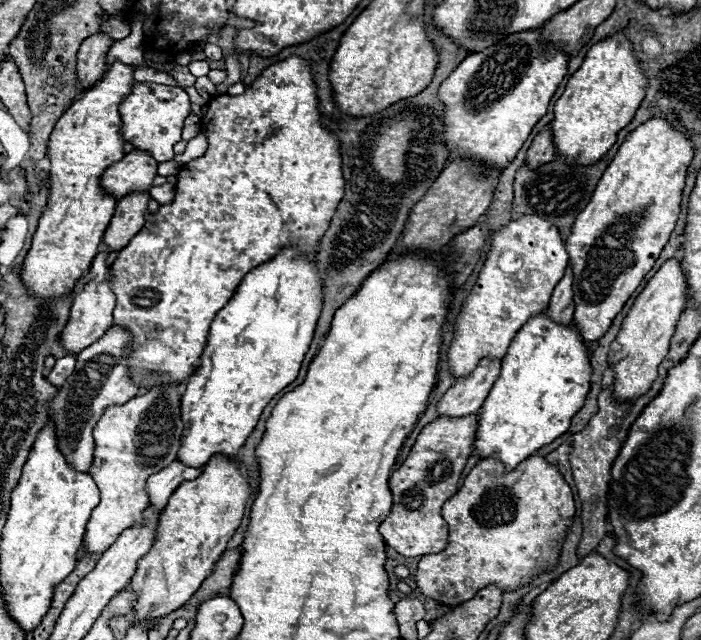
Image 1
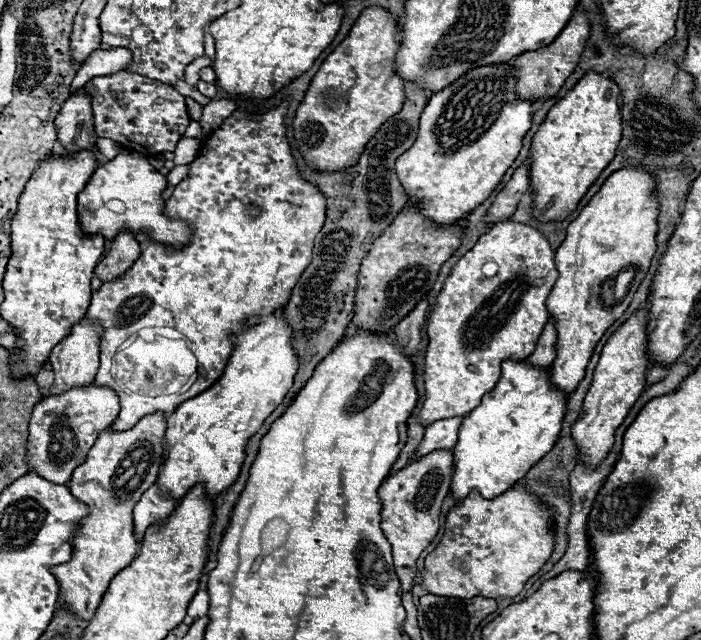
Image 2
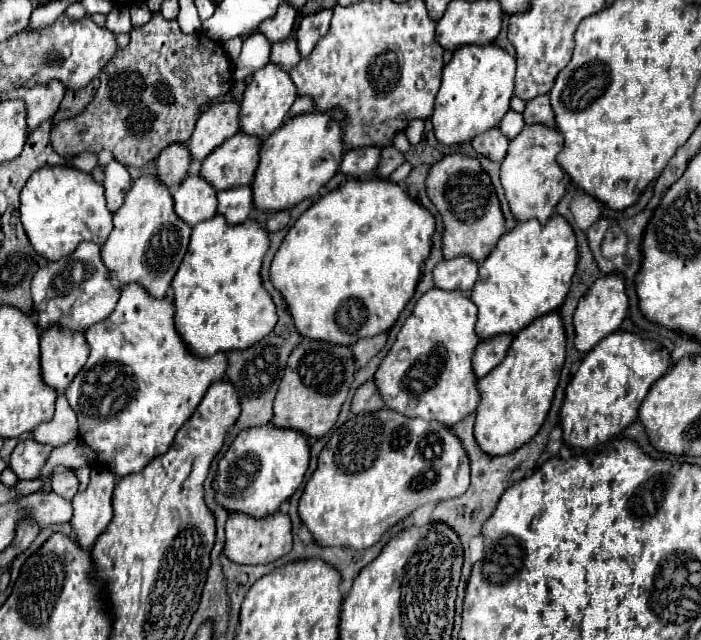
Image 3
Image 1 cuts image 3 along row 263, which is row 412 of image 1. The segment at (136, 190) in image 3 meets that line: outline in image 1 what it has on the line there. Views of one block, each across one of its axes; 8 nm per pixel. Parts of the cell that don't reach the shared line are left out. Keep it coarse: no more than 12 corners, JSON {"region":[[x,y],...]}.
{"region":[[178,384],[108,406],[84,550],[142,520],[146,480],[174,462]]}

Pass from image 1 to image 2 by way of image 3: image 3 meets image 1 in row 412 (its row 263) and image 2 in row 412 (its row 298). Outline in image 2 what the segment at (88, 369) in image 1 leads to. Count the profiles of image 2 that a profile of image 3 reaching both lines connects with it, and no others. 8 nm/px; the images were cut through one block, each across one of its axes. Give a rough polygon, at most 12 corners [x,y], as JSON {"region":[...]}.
{"region":[[104,386],[34,406],[26,464],[66,484],[120,412]]}

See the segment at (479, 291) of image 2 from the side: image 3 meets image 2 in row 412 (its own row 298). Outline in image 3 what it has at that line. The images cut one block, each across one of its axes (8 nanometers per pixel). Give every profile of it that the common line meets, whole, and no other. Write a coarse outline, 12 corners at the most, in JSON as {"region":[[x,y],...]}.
{"region":[[420,296],[374,374],[386,408],[444,426],[480,402],[476,306]]}

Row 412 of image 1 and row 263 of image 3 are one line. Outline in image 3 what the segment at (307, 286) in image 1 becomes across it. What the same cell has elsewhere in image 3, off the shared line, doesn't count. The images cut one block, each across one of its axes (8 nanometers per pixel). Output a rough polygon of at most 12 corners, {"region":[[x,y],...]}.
{"region":[[222,216],[192,228],[172,280],[198,358],[276,326],[268,232]]}

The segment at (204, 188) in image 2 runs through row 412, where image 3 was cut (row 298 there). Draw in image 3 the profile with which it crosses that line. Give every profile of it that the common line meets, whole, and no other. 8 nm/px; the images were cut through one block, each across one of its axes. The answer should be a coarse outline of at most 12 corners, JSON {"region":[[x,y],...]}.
{"region":[[124,286],[66,398],[94,466],[170,448],[222,352],[192,356],[172,300]]}

